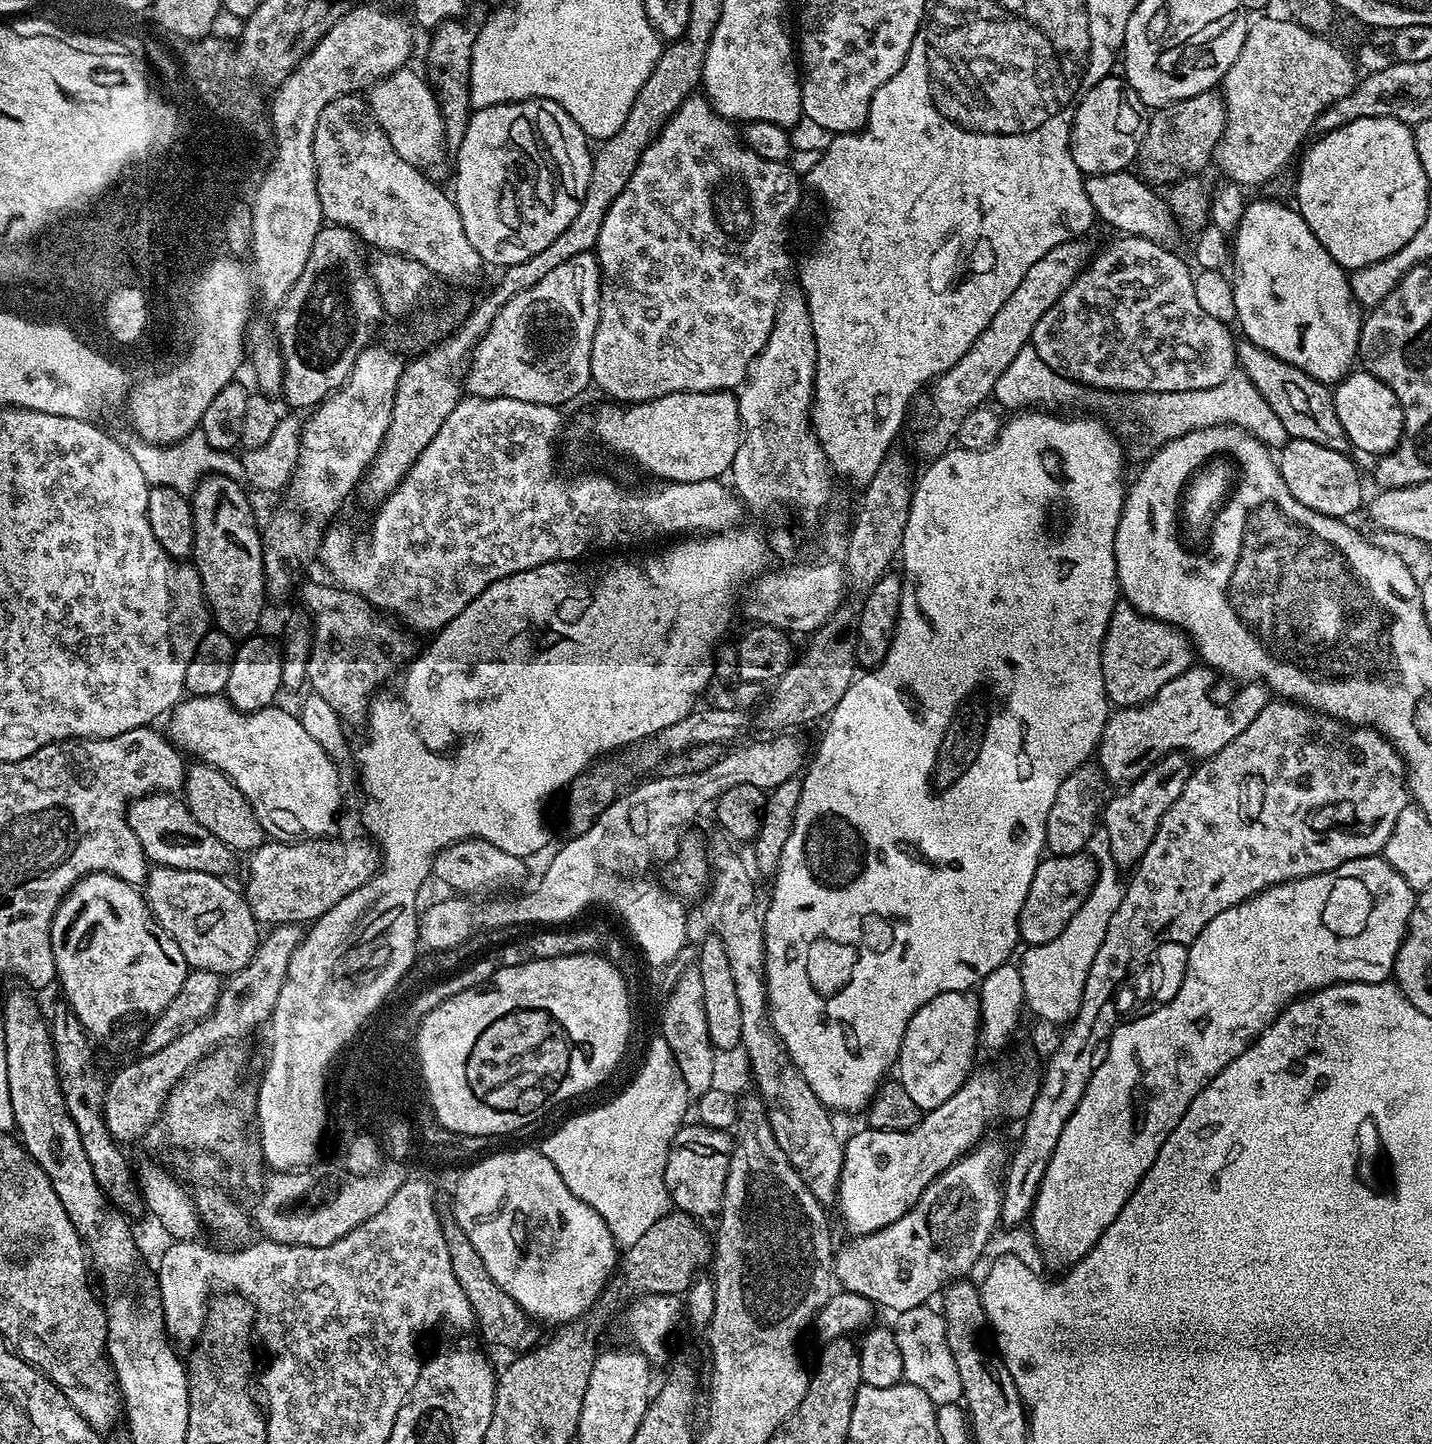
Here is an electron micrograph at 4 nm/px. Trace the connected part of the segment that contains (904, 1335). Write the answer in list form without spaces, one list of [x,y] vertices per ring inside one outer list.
[[[921,1306],[906,1310],[895,1317],[894,1331],[898,1350],[902,1350],[904,1380],[918,1386],[925,1392],[932,1403],[939,1406],[954,1403],[963,1397],[962,1378],[958,1378],[958,1366],[954,1366],[954,1354],[950,1354],[948,1345],[948,1326],[943,1315],[932,1306]]]

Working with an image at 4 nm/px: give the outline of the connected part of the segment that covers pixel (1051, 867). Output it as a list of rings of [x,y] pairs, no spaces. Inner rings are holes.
[[[1045,855],[1040,861],[1038,870],[1034,870],[1034,882],[1030,882],[1030,894],[1026,894],[1026,902],[1022,906],[1022,914],[1018,918],[1020,940],[1025,945],[1054,942],[1058,934],[1074,918],[1074,914],[1086,902],[1090,890],[1096,881],[1098,865],[1091,855],[1074,856]]]

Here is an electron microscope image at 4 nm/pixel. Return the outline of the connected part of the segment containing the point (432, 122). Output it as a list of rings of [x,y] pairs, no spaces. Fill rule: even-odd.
[[[405,66],[377,80],[366,92],[368,111],[378,122],[378,126],[390,138],[398,158],[410,166],[420,169],[429,177],[437,178],[444,168],[444,120],[436,94],[423,75],[411,72]]]

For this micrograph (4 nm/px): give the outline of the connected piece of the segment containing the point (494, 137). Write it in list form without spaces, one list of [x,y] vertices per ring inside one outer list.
[[[553,100],[514,101],[511,104],[477,108],[469,115],[466,134],[462,138],[459,148],[455,149],[454,152],[454,156],[456,156],[454,199],[458,214],[462,218],[462,230],[466,230],[466,238],[470,238],[470,246],[474,246],[474,250],[478,250],[480,259],[485,265],[507,266],[526,262],[526,258],[534,258],[534,254],[546,250],[546,246],[550,246],[550,242],[554,242],[554,238],[558,238],[558,234],[562,234],[562,230],[566,230],[566,226],[570,226],[570,222],[574,222],[574,218],[582,206],[582,198],[586,194],[586,186],[590,182],[590,174],[592,173],[593,153],[590,148],[588,152],[588,144],[590,145],[589,137],[584,135],[578,122],[574,122],[574,118],[570,118],[570,114],[566,114],[566,110],[562,110],[562,106],[558,106],[558,102]]]

